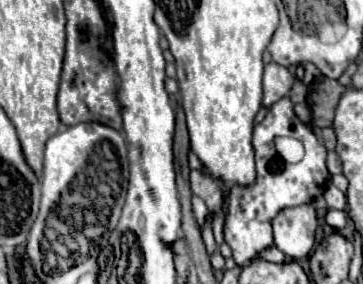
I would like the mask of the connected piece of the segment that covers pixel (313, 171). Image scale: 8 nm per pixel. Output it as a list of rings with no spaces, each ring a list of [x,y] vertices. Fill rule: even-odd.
[[[284,96],[276,104],[272,104],[266,118],[254,126],[252,144],[256,150],[256,184],[248,188],[242,186],[230,188],[230,212],[224,224],[224,240],[232,248],[232,258],[240,268],[260,260],[262,252],[274,246],[270,222],[280,210],[312,202],[316,196],[324,192],[326,184],[330,182],[330,174],[326,168],[326,148],[320,142],[320,138],[314,134],[312,126],[296,116],[294,102],[290,100],[290,96]],[[274,136],[298,138],[306,146],[306,154],[302,162],[298,164],[282,162],[272,146]]]

